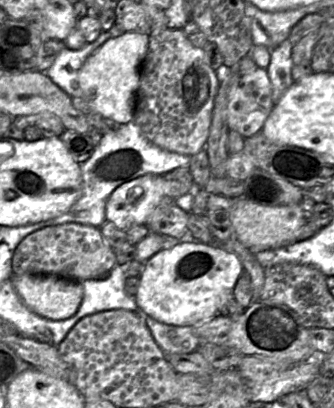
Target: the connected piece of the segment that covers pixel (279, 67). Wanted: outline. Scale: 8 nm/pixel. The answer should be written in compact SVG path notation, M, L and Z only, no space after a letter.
M286 39L270 51L270 63L266 70L273 87L274 104L295 83L292 78L292 47L289 39Z

